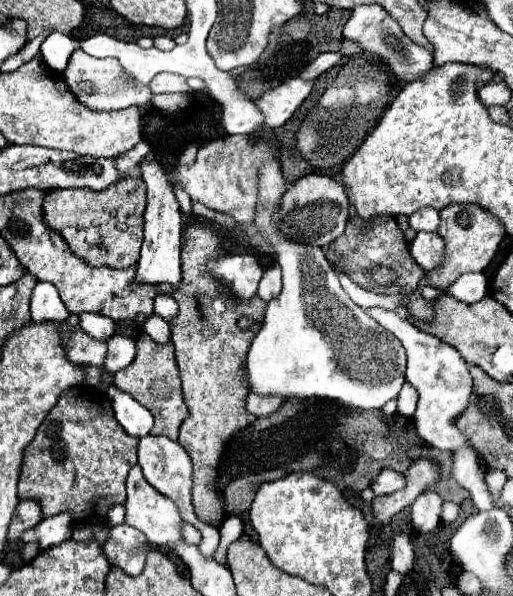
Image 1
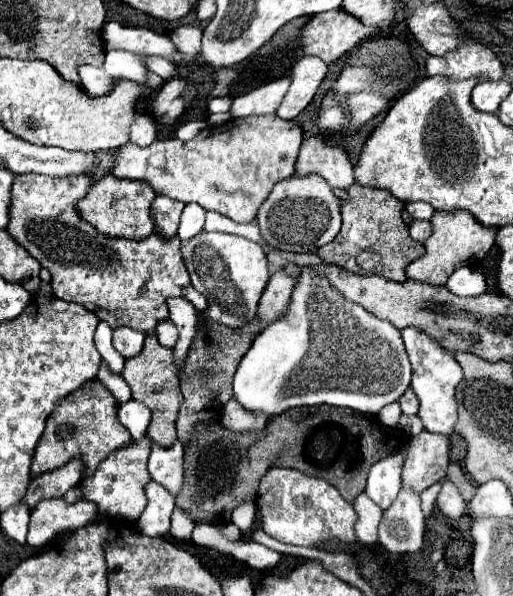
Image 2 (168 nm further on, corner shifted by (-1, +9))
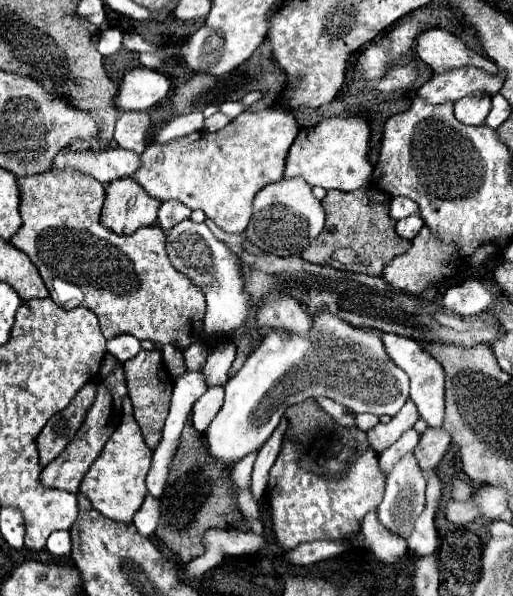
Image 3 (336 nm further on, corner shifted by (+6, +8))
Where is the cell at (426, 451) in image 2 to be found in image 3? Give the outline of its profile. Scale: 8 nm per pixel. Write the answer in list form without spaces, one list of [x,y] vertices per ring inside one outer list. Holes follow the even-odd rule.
[[[428,427],[420,435],[420,443],[414,449],[416,461],[418,461],[420,469],[424,473],[430,471],[430,469],[434,469],[442,461],[442,457],[444,457],[444,453],[446,453],[448,447],[450,447],[450,433],[446,433],[444,429],[432,429],[432,427]]]

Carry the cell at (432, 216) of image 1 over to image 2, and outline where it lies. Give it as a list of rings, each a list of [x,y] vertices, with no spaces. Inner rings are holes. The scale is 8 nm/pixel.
[[[409,202],[405,204],[405,210],[409,212],[411,218],[419,218],[419,220],[431,220],[431,216],[435,214],[431,204],[427,202]]]

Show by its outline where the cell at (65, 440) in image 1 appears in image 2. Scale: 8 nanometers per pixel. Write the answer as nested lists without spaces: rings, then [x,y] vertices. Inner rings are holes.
[[[99,380],[85,382],[77,392],[73,392],[69,398],[65,398],[55,408],[55,412],[47,418],[45,432],[35,448],[35,456],[33,456],[33,464],[31,464],[33,476],[61,468],[75,456],[83,458],[85,476],[89,476],[91,470],[95,470],[97,464],[101,460],[105,460],[111,452],[119,450],[121,446],[127,446],[131,442],[131,434],[117,420],[117,406],[119,404],[113,398],[113,394]]]

